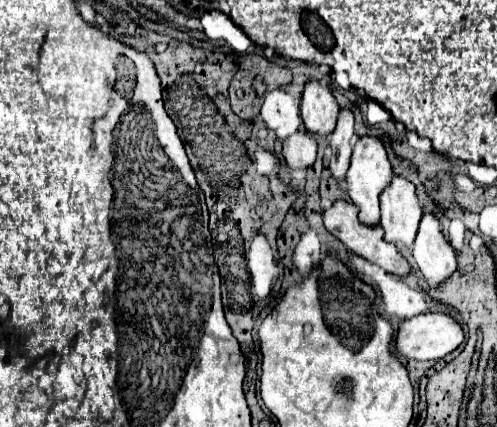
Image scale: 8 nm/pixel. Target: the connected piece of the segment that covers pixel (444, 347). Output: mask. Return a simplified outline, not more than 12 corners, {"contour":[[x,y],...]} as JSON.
{"contour":[[440,312],[398,328],[396,350],[408,360],[440,360],[464,340]]}

